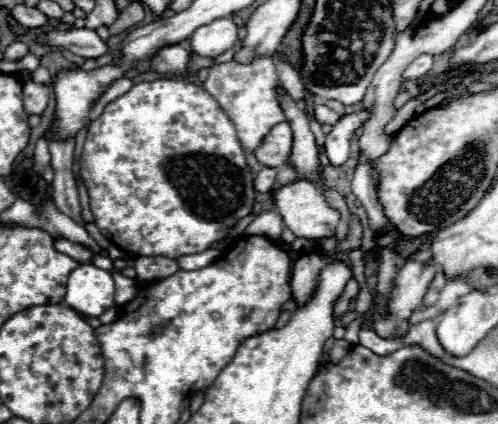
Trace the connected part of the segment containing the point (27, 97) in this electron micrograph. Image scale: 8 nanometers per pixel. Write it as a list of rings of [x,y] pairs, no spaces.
[[[32,80],[24,82],[24,110],[28,116],[42,114],[48,104],[48,88],[42,84],[36,84]]]

